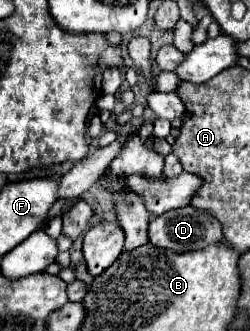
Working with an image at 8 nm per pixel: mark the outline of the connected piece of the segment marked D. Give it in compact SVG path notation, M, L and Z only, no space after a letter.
M187 205L153 217L149 223L149 241L155 247L183 253L223 241L223 231L211 213Z

